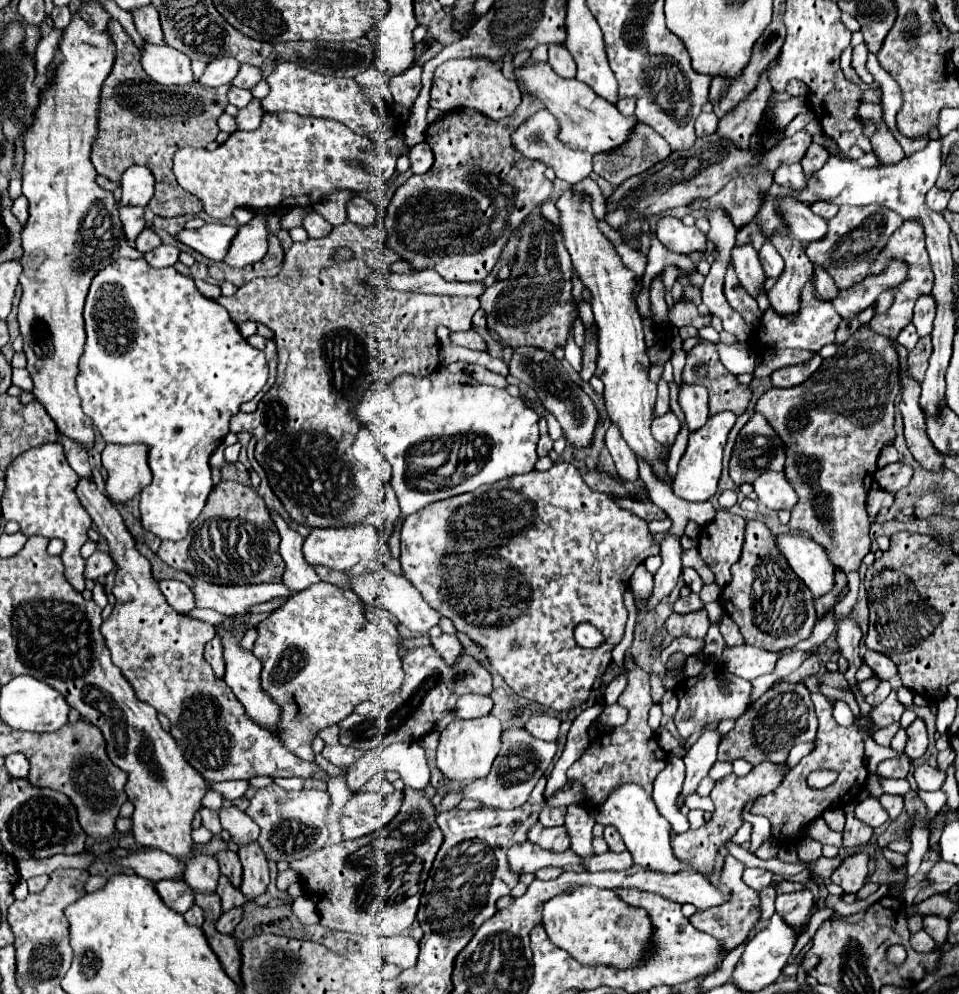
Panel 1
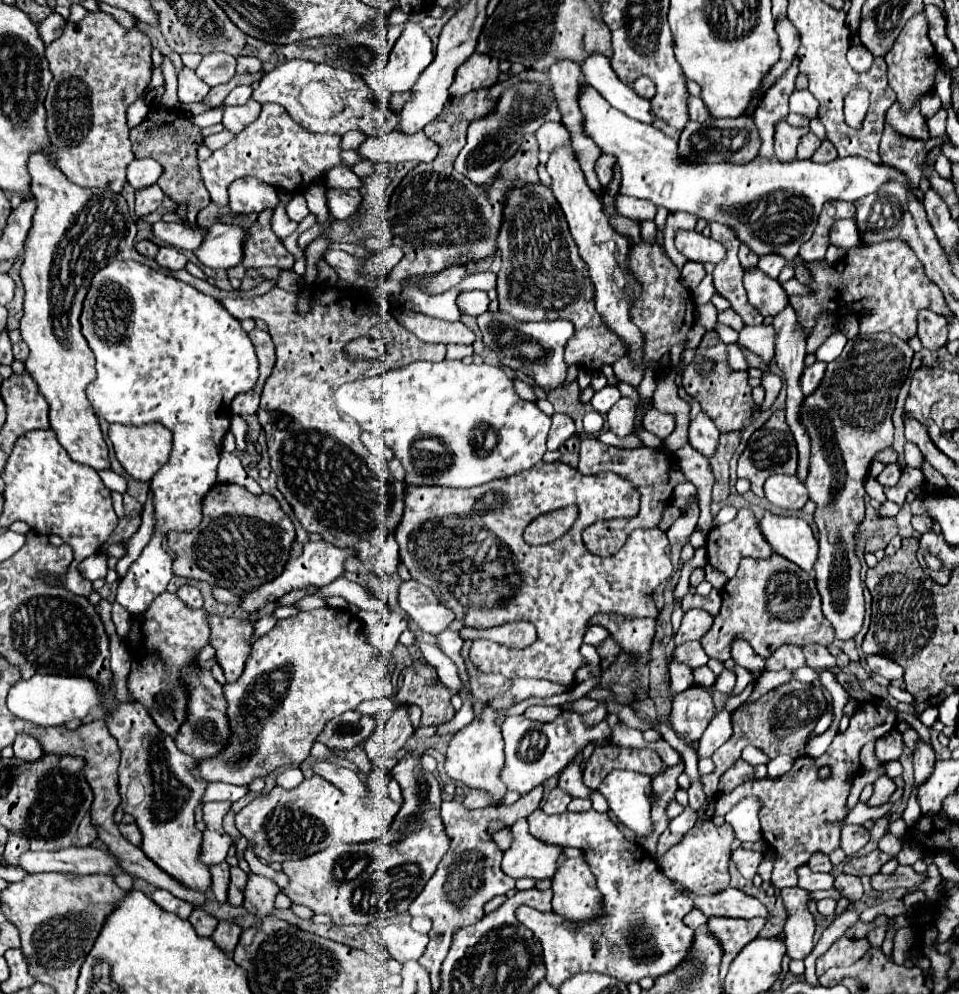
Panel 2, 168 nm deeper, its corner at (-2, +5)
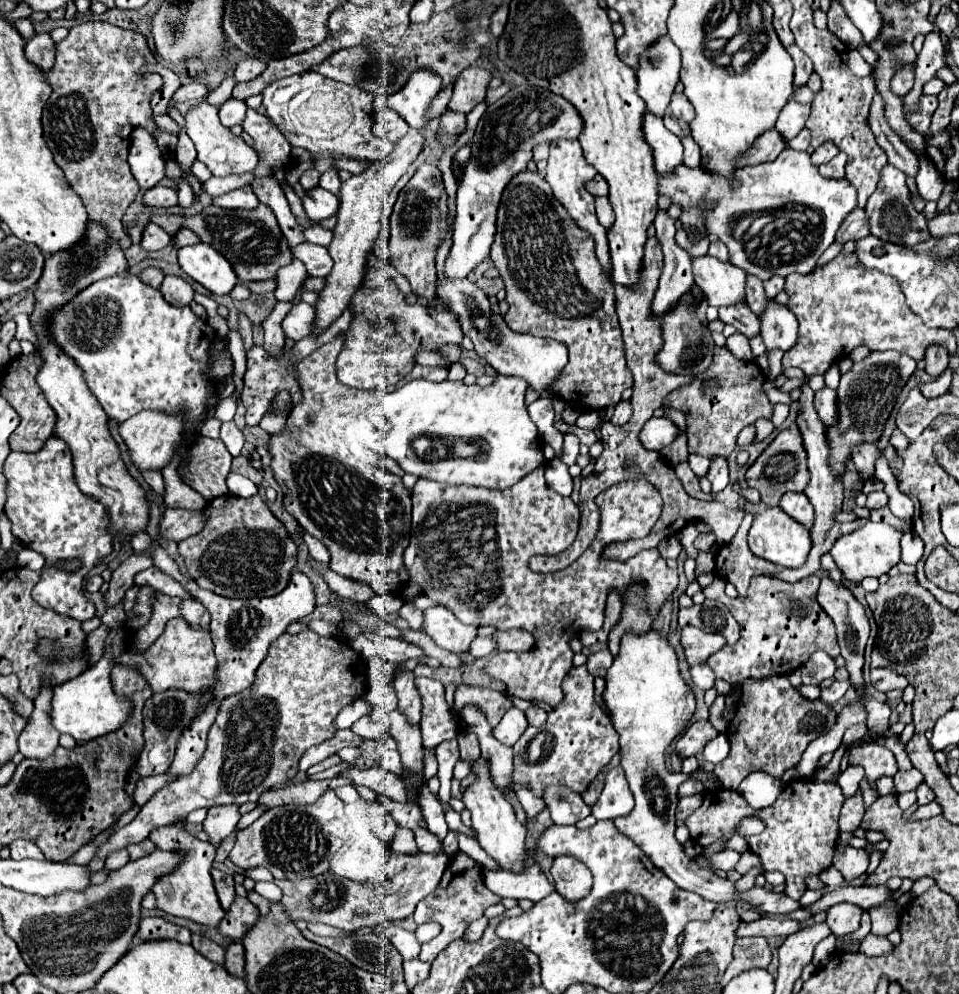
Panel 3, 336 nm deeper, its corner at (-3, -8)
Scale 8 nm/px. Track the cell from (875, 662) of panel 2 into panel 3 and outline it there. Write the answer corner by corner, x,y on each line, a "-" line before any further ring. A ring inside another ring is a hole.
871,669
871,685
877,691
891,691
891,689
905,689
909,683
903,675
891,671
891,669

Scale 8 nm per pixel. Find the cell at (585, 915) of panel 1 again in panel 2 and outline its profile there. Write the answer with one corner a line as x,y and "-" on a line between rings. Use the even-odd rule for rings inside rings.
566,858
552,878
552,908
572,922
594,922
600,914
600,894
584,858

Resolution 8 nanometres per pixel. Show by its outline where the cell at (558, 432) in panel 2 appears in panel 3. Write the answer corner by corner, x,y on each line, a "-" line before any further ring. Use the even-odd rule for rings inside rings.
565,433
563,435
563,449
561,455
557,459
561,459
565,465
573,465
579,453
579,437
573,433

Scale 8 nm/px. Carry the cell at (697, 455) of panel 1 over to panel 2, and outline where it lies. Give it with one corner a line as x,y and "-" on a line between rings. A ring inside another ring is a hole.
694,498
690,504
688,504
688,510
682,518
678,518
670,530
668,530
668,540
670,544
676,544
676,542
684,542
696,528
696,522
698,522
698,514
700,514
700,508
698,508
698,498

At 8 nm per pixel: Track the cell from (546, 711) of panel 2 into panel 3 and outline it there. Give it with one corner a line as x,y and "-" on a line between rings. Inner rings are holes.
527,709
525,715
527,715
529,725
533,725
533,727
541,727
547,721
547,711
545,709

